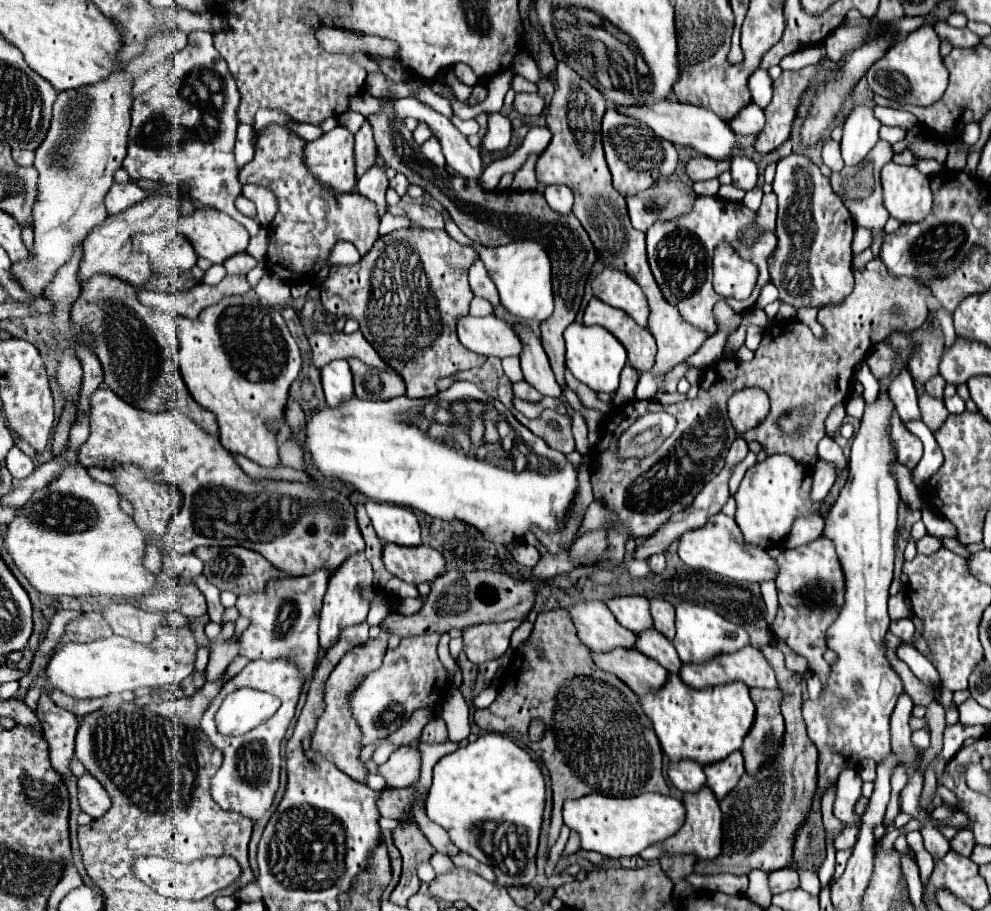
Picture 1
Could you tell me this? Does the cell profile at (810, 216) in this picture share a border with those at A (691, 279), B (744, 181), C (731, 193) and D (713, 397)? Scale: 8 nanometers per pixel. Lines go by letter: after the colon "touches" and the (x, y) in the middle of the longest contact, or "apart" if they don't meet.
A: touches (769, 255)
B: apart
C: apart
D: touches (845, 297)

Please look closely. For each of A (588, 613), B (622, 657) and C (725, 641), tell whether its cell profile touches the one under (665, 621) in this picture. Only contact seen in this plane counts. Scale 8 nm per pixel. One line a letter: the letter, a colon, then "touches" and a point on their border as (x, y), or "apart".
A: apart
B: apart
C: touches (674, 621)

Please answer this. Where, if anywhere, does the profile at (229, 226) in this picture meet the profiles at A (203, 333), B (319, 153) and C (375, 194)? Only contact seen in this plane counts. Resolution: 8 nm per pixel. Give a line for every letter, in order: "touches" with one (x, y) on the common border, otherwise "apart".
A: apart
B: apart
C: apart

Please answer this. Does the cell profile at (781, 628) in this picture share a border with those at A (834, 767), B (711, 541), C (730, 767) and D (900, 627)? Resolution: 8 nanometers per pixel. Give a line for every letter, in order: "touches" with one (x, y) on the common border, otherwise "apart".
A: touches (844, 582)
B: touches (777, 568)
C: apart
D: apart

